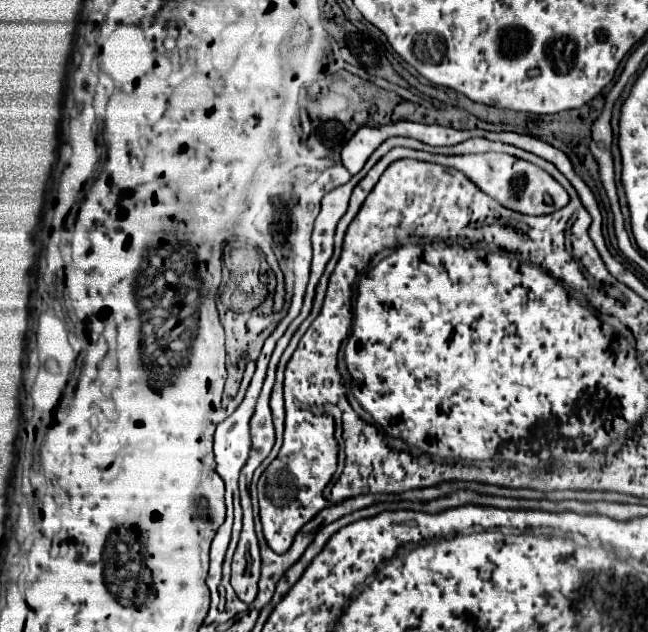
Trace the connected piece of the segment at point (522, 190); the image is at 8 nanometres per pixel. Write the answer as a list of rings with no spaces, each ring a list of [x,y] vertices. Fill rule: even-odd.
[[[505,153],[453,155],[453,169],[467,175],[485,195],[497,199],[497,203],[501,203],[503,207],[523,215],[549,215],[569,203],[565,189],[549,173]]]

